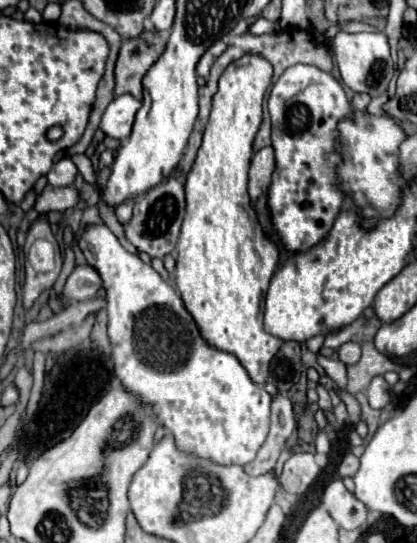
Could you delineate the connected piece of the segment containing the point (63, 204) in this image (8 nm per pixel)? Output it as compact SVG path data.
M46 185L46 189L42 191L42 195L36 199L34 209L38 213L66 211L66 209L78 205L78 201L80 201L80 191L74 185L60 187L60 189L56 189L52 185Z

